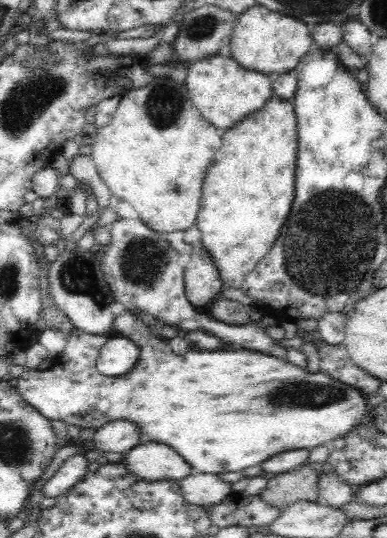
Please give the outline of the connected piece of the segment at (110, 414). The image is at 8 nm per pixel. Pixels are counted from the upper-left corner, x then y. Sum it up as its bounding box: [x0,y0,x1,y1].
[16,311,370,475]

